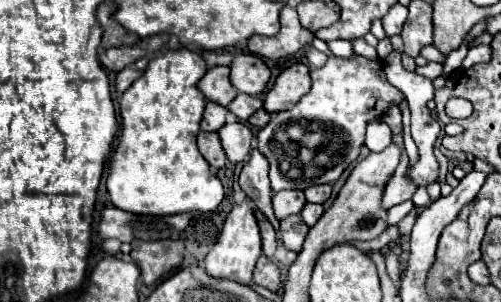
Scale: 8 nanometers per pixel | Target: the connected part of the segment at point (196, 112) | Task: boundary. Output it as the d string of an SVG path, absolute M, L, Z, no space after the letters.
M186 47L154 57L120 99L122 131L114 153L108 159L108 195L118 209L142 215L174 215L186 211L214 211L224 187L210 175L206 159L196 147L206 97L198 89L200 77L208 71L200 53Z

